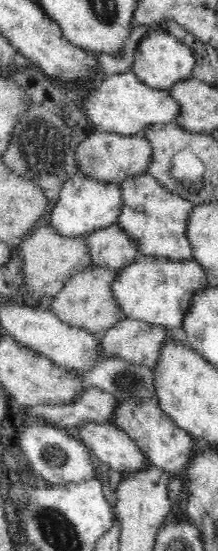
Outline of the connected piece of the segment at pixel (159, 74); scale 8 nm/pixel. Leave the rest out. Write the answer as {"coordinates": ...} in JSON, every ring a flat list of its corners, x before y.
{"coordinates":[[154,26,154,29,149,29,146,32,145,38,138,42,134,54,133,69,142,82,155,89,171,90,181,82,192,78,196,59,191,47,187,43,177,39,175,35,167,33,167,31,159,31,159,28]]}

